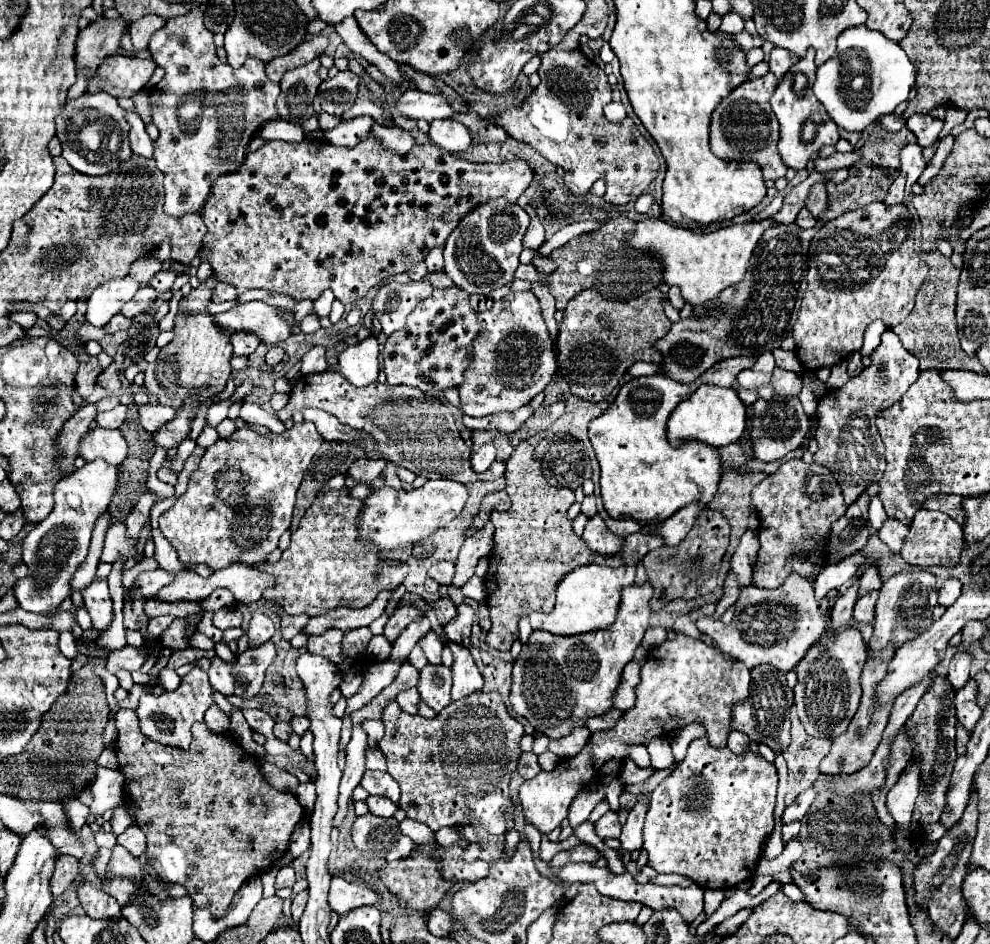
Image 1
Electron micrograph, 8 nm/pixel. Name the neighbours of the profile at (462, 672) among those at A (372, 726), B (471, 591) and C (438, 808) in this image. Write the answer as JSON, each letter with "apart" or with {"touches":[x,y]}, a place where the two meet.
{"A":"apart","B":"apart","C":{"touches":[466,695]}}

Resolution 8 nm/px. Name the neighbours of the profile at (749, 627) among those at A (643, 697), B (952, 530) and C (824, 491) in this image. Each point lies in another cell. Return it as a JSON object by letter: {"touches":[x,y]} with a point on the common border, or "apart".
{"A":{"touches":[743,662]},"B":"apart","C":{"touches":[782,582]}}

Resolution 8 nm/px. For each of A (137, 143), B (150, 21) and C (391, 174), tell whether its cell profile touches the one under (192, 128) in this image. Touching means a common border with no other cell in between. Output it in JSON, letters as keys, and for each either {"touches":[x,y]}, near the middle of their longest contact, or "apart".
{"A":{"touches":[152,150]},"B":{"touches":[156,31]},"C":{"touches":[217,180]}}

